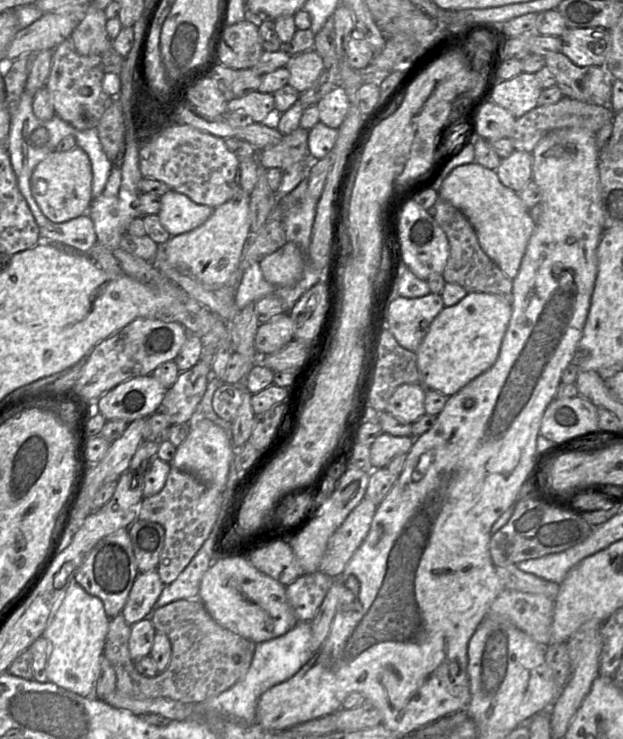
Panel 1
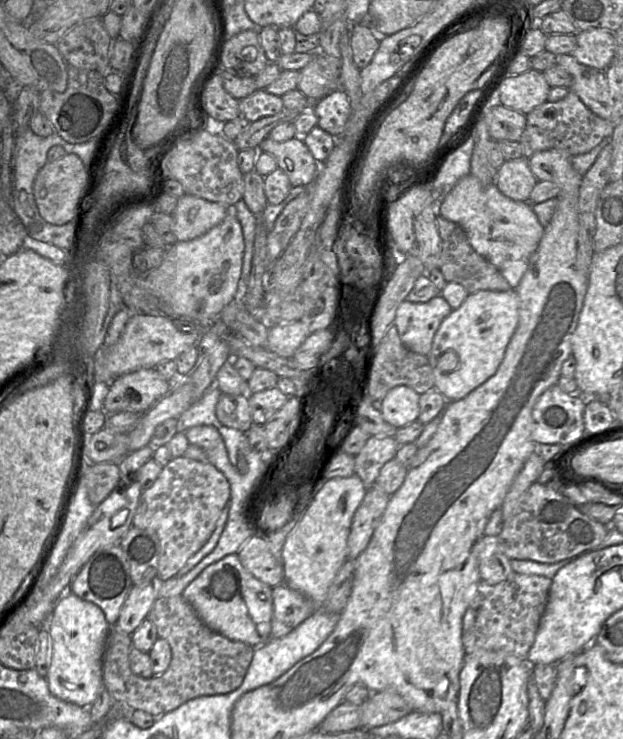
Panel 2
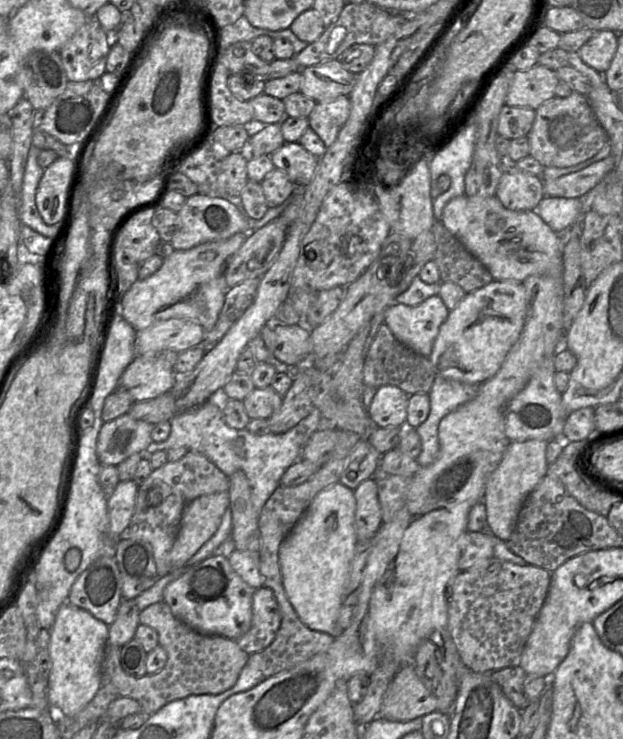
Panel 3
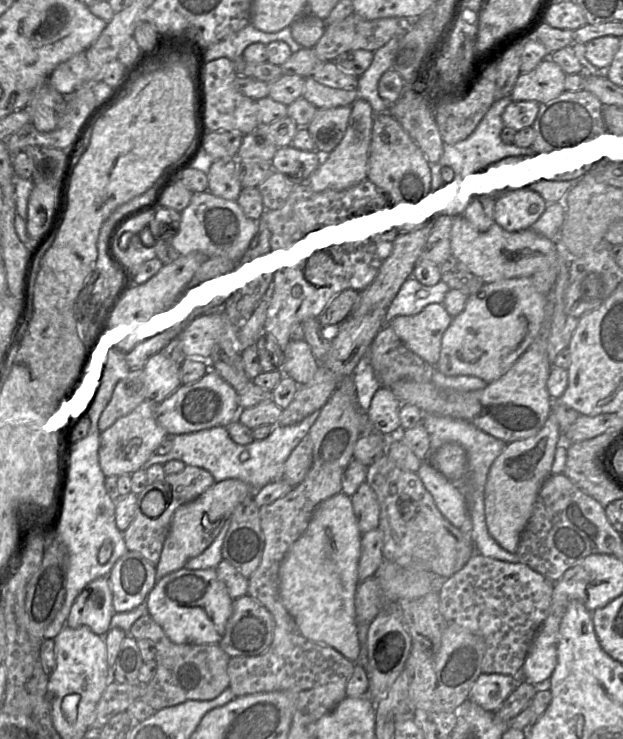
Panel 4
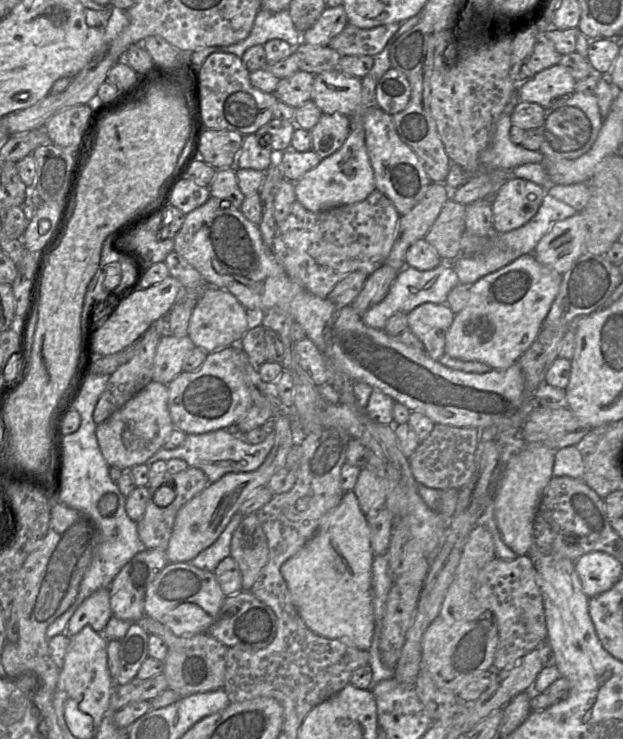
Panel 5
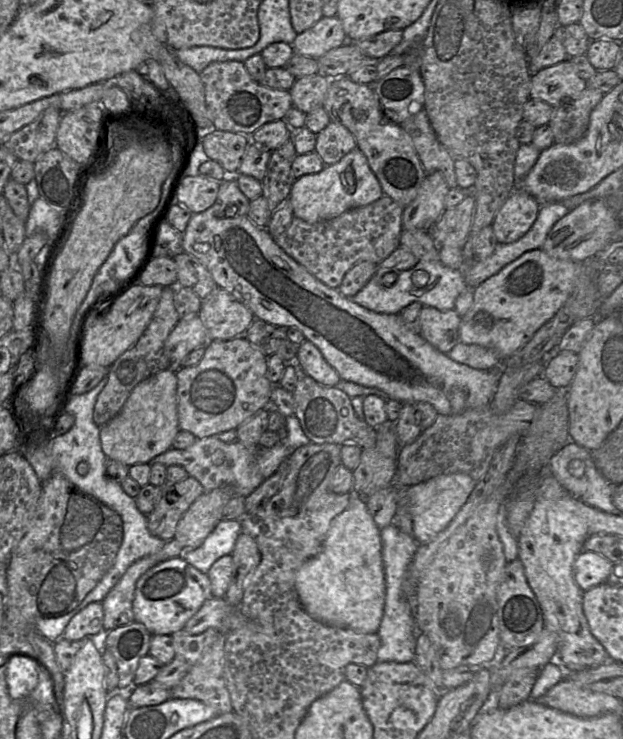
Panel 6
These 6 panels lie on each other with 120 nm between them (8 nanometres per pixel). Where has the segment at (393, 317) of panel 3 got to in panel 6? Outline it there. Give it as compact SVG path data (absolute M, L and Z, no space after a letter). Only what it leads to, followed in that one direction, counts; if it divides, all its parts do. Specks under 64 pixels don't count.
M423 306L419 313L419 323L420 336L444 354L459 343L461 317L455 310L440 311Z

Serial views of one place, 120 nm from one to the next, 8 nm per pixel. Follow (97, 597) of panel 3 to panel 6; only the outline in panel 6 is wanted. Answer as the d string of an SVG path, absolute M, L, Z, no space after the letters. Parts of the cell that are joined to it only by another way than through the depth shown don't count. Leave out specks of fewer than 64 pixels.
M101 602L89 604L70 620L62 638L68 641L81 641L97 636L103 630L103 617Z

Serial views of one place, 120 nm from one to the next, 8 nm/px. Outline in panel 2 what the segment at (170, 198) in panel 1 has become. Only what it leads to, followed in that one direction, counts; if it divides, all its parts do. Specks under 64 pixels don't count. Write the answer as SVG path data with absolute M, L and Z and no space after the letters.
M185 194L178 198L174 211L172 231L178 242L198 238L220 224L233 206L211 202L197 196Z

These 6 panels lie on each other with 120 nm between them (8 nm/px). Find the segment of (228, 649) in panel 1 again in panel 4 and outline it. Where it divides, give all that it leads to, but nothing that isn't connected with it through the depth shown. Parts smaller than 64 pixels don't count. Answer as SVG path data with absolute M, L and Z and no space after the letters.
M149 613L141 616L132 626L129 634L136 640L151 639L156 644L155 659L158 669L155 676L146 684L140 700L159 711L188 700L211 700L229 687L227 672L230 656L219 644L176 644L165 634Z

